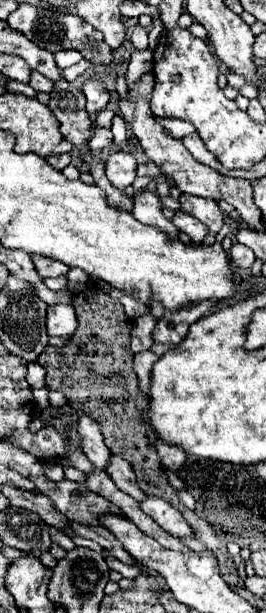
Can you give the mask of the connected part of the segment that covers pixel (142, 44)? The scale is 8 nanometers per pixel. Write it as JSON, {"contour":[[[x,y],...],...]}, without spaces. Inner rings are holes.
{"contour":[[[138,24],[130,36],[130,42],[134,46],[134,50],[146,50],[148,48],[148,32]]]}

